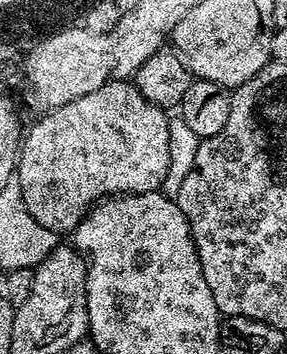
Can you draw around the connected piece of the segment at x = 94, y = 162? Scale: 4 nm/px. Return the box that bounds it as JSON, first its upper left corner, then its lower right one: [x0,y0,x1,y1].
[16,81,170,233]

